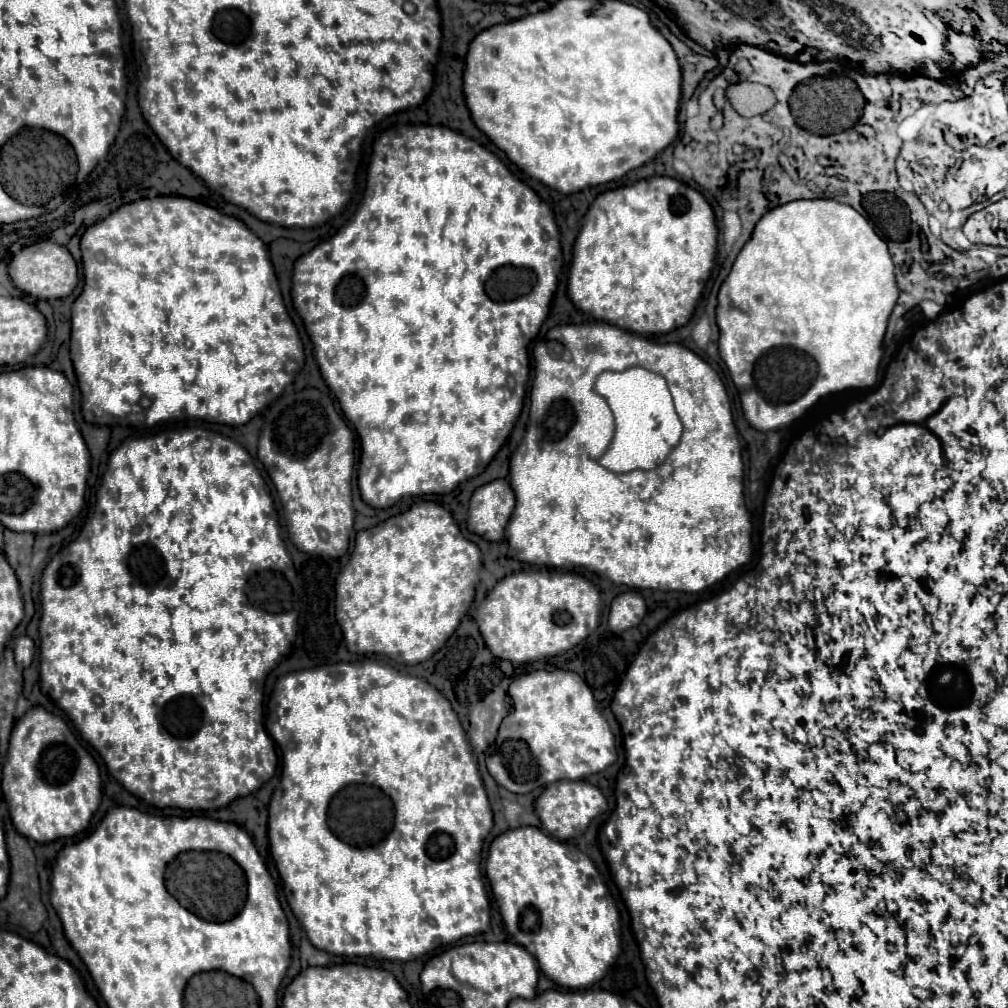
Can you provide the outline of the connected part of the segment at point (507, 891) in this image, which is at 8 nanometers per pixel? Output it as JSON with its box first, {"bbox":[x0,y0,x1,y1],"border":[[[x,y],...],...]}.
{"bbox":[485,826,619,988],"border":[[[521,826],[491,842],[485,872],[509,936],[537,958],[543,974],[567,988],[589,988],[605,976],[619,955],[619,912],[589,856],[535,826]]]}

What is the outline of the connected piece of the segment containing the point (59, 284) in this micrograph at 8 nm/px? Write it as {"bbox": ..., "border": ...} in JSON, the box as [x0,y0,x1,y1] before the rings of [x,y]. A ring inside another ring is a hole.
{"bbox":[9,240,79,300],"border":[[[41,240],[37,244],[25,246],[19,254],[15,254],[13,260],[9,262],[9,276],[19,290],[23,290],[29,296],[41,298],[41,300],[65,298],[75,290],[75,286],[79,282],[77,264],[75,264],[73,256],[69,254],[69,250],[51,240]]]}

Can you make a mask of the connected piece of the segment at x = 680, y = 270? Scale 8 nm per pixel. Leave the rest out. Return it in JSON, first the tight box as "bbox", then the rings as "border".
{"bbox":[567,176,717,334],"border":[[[655,176],[651,180],[641,180],[639,184],[629,186],[629,188],[623,188],[621,186],[621,188],[615,188],[615,190],[607,190],[607,192],[599,194],[595,198],[595,202],[591,204],[591,208],[587,210],[585,220],[583,220],[583,226],[581,226],[581,232],[579,232],[579,236],[575,240],[573,264],[571,264],[571,276],[569,276],[567,294],[573,300],[573,304],[577,308],[581,308],[583,312],[595,310],[595,312],[589,312],[589,314],[593,318],[597,318],[597,320],[615,324],[615,326],[619,326],[619,328],[623,328],[627,332],[635,332],[635,334],[665,334],[665,332],[671,332],[671,330],[675,330],[679,326],[685,326],[689,322],[689,318],[691,318],[691,314],[695,310],[697,298],[703,292],[705,280],[711,274],[713,258],[715,258],[715,248],[717,248],[715,214],[713,214],[709,202],[697,190],[685,186],[683,182],[679,182],[675,178],[667,178],[667,176]]]}

